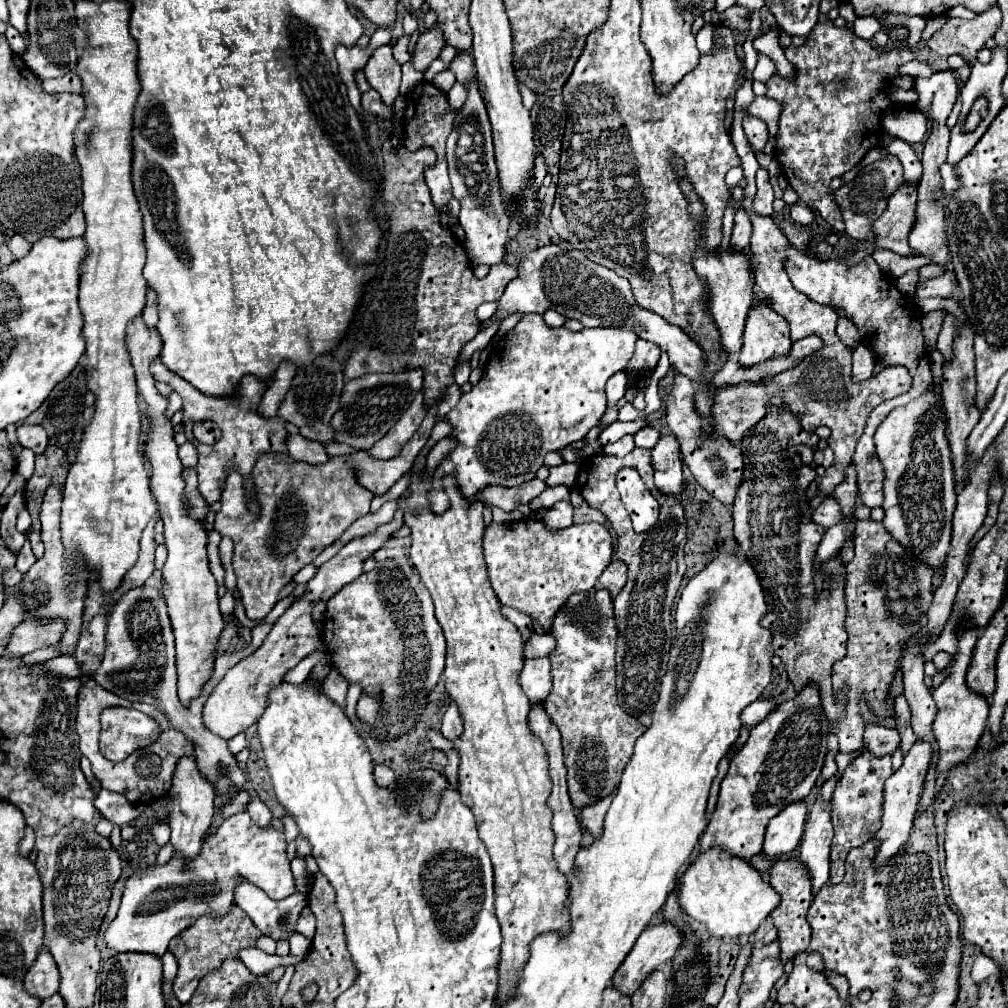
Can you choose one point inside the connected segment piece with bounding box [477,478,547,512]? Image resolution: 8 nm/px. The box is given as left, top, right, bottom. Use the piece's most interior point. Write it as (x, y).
(508, 500)

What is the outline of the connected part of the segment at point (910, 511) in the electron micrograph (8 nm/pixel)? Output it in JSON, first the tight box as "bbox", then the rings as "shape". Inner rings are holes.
{"bbox":[875,390,957,570],"shape":[[[935,390],[925,392],[919,400],[913,400],[903,408],[895,408],[877,428],[875,446],[885,468],[883,526],[895,540],[909,546],[919,560],[933,570],[939,570],[949,552],[957,492],[945,422],[939,414]]]}

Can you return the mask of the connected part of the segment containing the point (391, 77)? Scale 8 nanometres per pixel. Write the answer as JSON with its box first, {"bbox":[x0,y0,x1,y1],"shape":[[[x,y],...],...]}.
{"bbox":[365,46,401,110],"shape":[[[381,46],[373,52],[365,66],[365,76],[371,88],[375,88],[381,94],[383,104],[393,110],[393,102],[399,96],[401,64],[395,62],[389,46]]]}

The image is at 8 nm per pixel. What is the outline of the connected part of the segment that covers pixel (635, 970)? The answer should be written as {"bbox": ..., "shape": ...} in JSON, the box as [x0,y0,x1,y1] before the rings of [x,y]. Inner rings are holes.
{"bbox":[613,922,685,994],"shape":[[[663,922],[663,924],[645,928],[637,938],[633,950],[627,954],[627,958],[615,972],[613,986],[617,986],[619,992],[623,994],[635,992],[643,976],[657,970],[661,962],[677,956],[683,942],[685,942],[685,936],[675,924]]]}

